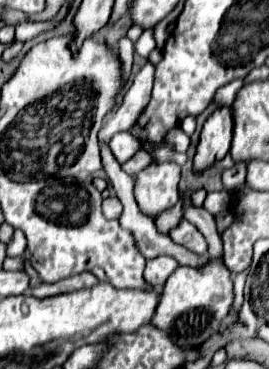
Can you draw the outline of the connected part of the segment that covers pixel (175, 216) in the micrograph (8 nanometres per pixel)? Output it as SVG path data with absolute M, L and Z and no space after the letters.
M177 203L169 213L161 213L157 219L155 219L155 225L161 233L167 233L167 229L171 229L171 225L177 225L181 221L183 213L181 213L181 205Z

